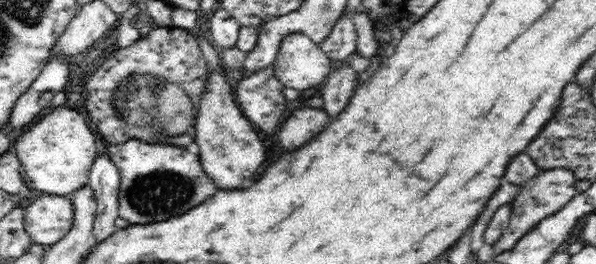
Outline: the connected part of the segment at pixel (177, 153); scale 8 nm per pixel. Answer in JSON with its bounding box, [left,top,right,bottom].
[106,139,218,225]

